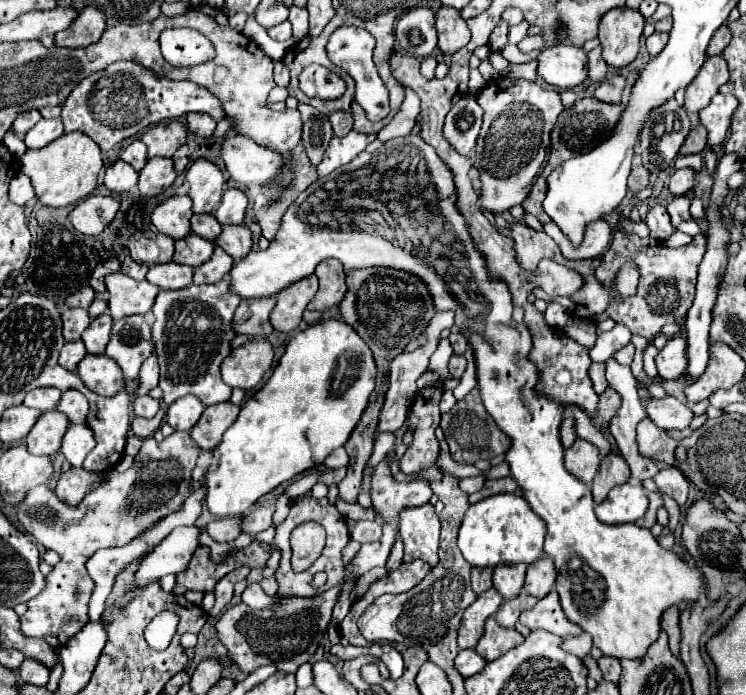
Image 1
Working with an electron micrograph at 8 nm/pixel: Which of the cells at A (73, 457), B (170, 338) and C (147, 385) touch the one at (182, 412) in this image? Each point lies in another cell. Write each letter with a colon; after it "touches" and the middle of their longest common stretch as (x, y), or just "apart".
A: apart
B: touches (189, 395)
C: apart

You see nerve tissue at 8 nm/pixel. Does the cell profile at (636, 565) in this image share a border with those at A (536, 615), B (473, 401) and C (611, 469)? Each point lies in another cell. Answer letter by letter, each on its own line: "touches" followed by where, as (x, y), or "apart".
A: touches (564, 612)
B: touches (494, 420)
C: touches (591, 495)

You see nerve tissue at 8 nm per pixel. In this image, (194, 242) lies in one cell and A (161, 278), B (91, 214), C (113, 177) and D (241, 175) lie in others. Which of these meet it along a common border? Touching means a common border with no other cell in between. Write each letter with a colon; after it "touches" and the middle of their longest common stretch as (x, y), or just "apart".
A: touches (182, 264)
B: apart
C: apart
D: apart

